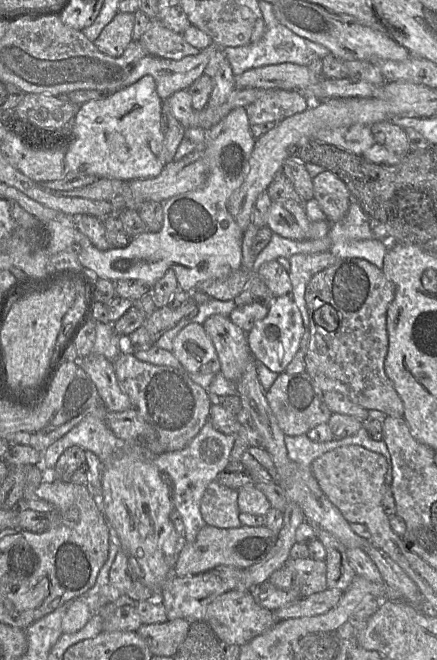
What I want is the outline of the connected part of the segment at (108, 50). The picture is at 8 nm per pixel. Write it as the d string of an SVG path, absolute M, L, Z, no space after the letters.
M118 12L93 42L98 50L112 57L120 57L132 41L134 13Z

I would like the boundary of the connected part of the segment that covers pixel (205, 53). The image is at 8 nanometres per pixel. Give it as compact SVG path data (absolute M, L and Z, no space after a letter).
M212 43L200 50L197 55L186 56L180 60L146 55L140 59L123 82L128 87L143 76L150 75L155 79L156 90L162 100L180 90L187 90L195 80L204 74L204 70L219 47Z

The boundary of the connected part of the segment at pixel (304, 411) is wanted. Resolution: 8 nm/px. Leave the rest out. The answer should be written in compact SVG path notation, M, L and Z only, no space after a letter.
M306 371L296 374L280 373L276 381L265 392L265 397L281 430L288 436L307 434L317 425L329 421L332 412L327 407L323 395L324 392Z

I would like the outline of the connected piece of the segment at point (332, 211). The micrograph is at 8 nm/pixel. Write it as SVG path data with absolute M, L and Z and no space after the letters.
M329 170L313 179L314 199L318 202L326 220L333 224L343 219L352 202L352 195L346 184Z

